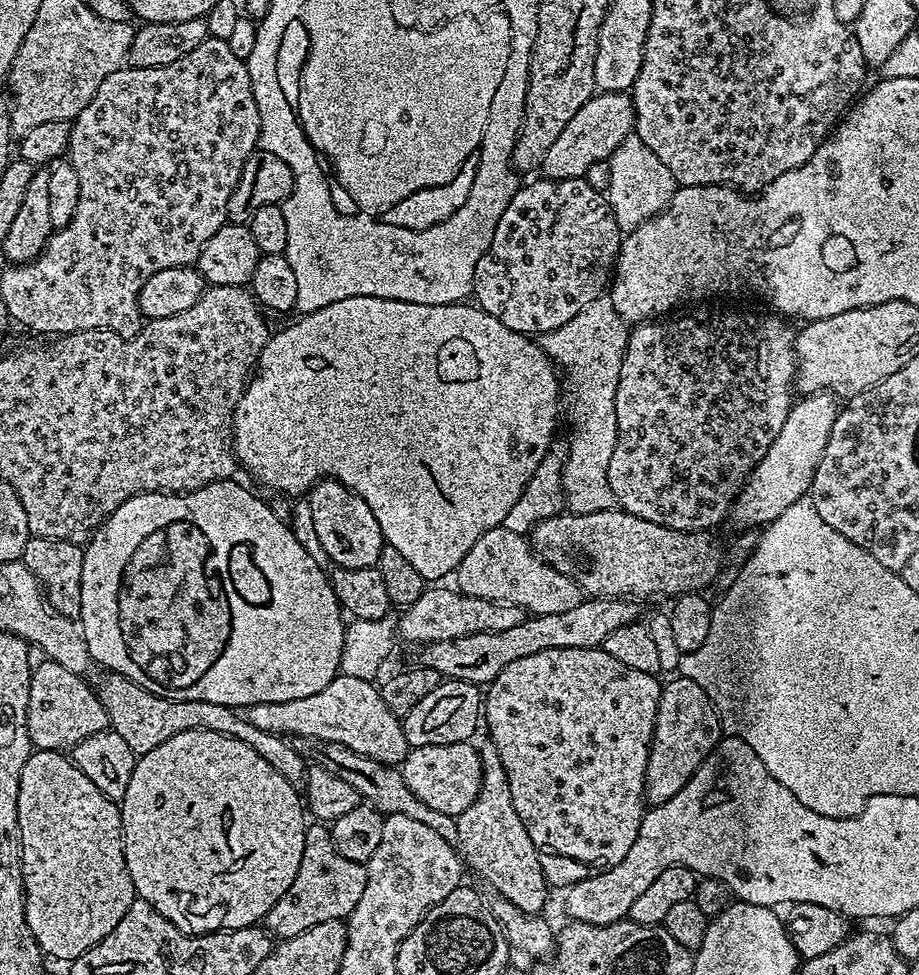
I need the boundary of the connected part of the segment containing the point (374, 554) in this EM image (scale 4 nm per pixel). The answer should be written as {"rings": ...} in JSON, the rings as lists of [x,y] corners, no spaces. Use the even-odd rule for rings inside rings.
{"rings":[[[322,479],[306,493],[306,507],[314,517],[314,531],[318,533],[318,542],[326,550],[329,561],[335,567],[362,570],[374,568],[385,548],[384,535],[374,518],[374,510],[366,506],[354,490],[350,490],[340,480]]]}

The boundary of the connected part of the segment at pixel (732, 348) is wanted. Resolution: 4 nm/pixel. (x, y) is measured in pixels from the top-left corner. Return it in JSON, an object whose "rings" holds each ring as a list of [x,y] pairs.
{"rings":[[[712,308],[709,312],[688,312],[685,316],[653,318],[647,322],[637,323],[629,331],[626,354],[622,358],[622,374],[618,374],[616,395],[618,438],[614,442],[614,454],[610,454],[608,467],[612,499],[623,511],[638,518],[646,518],[646,522],[658,522],[658,526],[683,532],[715,529],[715,524],[720,523],[723,518],[725,520],[731,513],[732,504],[740,492],[740,487],[748,480],[762,454],[770,450],[770,442],[778,438],[778,430],[782,430],[782,422],[786,422],[786,414],[794,403],[796,332],[788,325],[791,323],[785,317],[764,312],[747,312],[744,308]]]}

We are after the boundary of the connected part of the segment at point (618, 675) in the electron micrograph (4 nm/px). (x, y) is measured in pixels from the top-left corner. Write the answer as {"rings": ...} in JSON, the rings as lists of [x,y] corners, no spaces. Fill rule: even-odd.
{"rings":[[[603,647],[598,648],[559,648],[558,650],[538,650],[538,654],[529,654],[527,658],[518,658],[518,662],[510,662],[487,685],[486,695],[482,700],[482,720],[488,724],[487,739],[498,750],[498,758],[502,758],[502,766],[506,770],[506,778],[510,782],[510,798],[514,798],[514,810],[518,810],[518,818],[526,826],[530,838],[537,848],[545,853],[553,852],[556,856],[565,856],[576,864],[593,864],[593,869],[603,870],[614,867],[634,846],[634,838],[638,838],[638,826],[642,826],[642,818],[646,811],[646,793],[644,791],[644,775],[648,765],[648,755],[652,745],[652,735],[656,729],[656,715],[660,709],[661,681],[656,676],[642,674],[642,670],[633,670],[618,662],[618,658],[610,658]]]}

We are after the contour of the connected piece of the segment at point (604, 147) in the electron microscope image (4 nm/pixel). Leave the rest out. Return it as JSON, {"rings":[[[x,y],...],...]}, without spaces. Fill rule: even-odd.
{"rings":[[[597,91],[584,103],[582,110],[566,122],[562,134],[558,134],[550,150],[546,150],[543,175],[549,180],[587,177],[590,166],[611,161],[614,150],[622,146],[627,136],[633,135],[635,126],[636,115],[628,92]]]}

